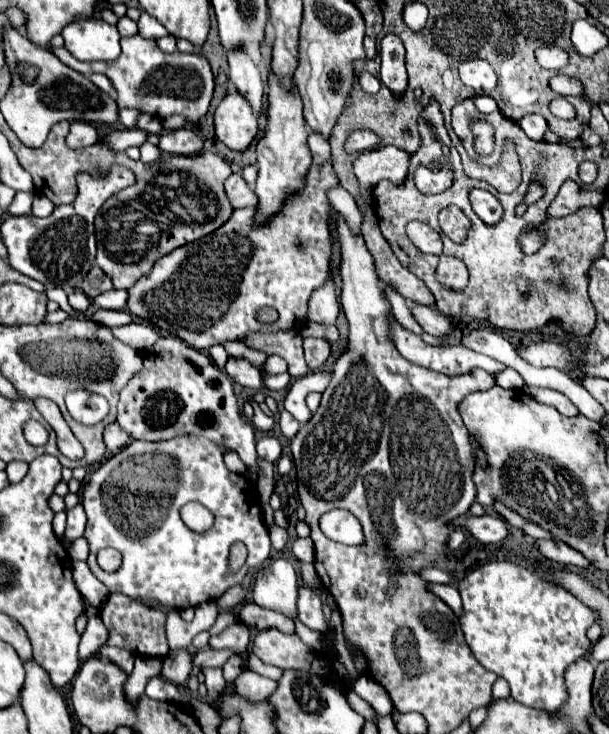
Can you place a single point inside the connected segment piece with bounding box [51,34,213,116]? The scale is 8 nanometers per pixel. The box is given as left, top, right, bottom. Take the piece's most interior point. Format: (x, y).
(179, 83)

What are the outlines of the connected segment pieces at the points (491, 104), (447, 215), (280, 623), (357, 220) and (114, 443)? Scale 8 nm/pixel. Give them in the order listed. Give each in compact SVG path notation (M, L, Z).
M483 94L483 96L477 96L475 106L477 106L477 110L483 112L483 114L489 114L489 112L498 109L497 102L495 102L491 96L485 96L485 94Z
M449 206L445 210L441 210L439 214L439 224L441 224L441 230L453 238L455 242L463 242L467 240L465 236L469 234L471 230L471 220L467 216L463 216L461 208L457 206Z
M247 602L243 604L241 612L239 612L239 620L251 628L257 628L257 630L265 630L265 628L279 628L281 632L289 632L289 630L295 630L293 626L293 620L287 620L285 616L281 616L279 612L273 612L269 608L261 608L257 606L255 602Z
M335 186L333 190L329 190L329 202L337 212L341 212L347 218L353 232L357 232L361 228L359 226L361 224L361 214L357 210L355 198L349 196L349 192L343 186Z
M117 422L105 426L103 438L105 438L105 446L107 446L109 454L117 454L117 452L121 452L121 450L131 442L131 436L129 436Z

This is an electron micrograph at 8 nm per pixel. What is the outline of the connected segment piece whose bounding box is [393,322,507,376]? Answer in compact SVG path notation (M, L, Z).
M393 322L393 340L399 352L413 364L429 368L433 372L441 372L447 376L469 372L471 368L483 368L491 374L503 372L507 366L497 362L491 356L473 352L463 346L429 346L419 336L403 330L397 322Z

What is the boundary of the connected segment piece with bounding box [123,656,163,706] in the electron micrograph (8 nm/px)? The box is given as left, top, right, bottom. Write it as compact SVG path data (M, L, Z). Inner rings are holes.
M137 656L135 658L135 668L133 672L129 674L123 690L125 690L125 698L135 706L139 696L143 694L147 682L153 678L153 676L159 676L161 674L161 664L163 664L163 658L157 658L157 656Z

